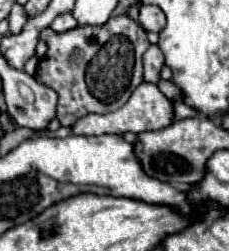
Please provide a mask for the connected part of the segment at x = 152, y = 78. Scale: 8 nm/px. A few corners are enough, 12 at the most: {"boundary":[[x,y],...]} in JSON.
{"boundary":[[156,45],[144,53],[144,81],[158,85],[162,51]]}

